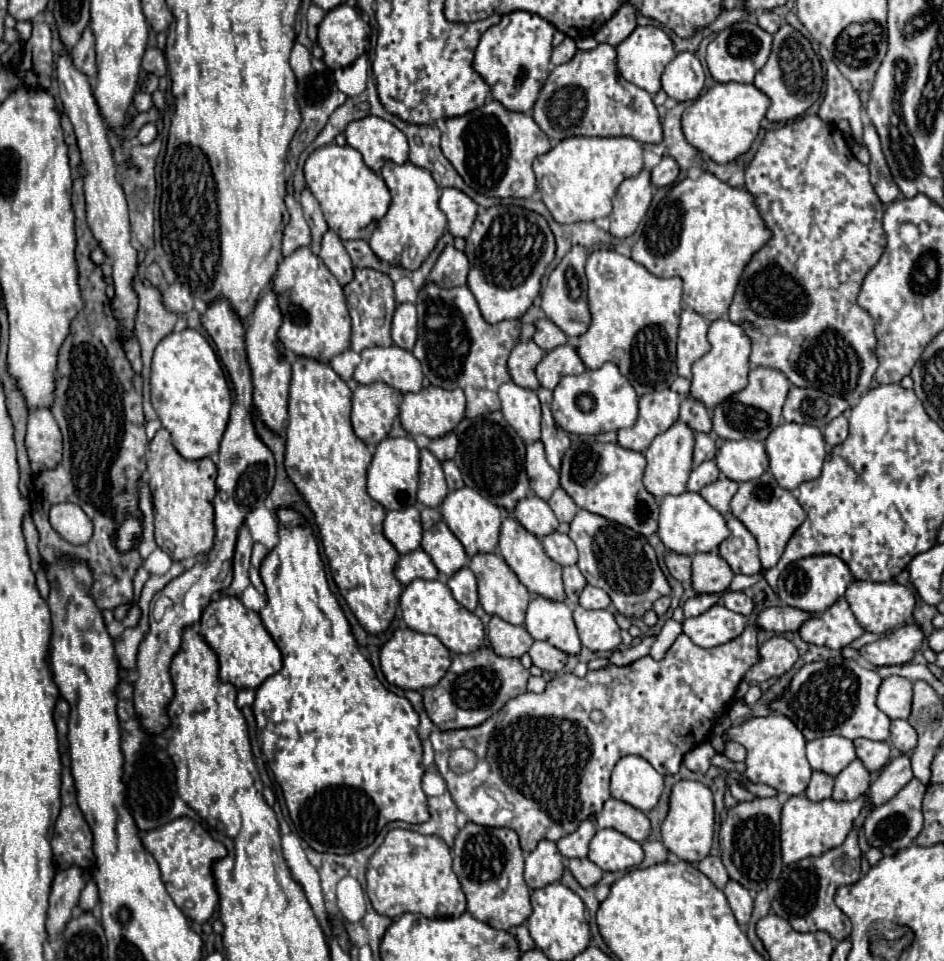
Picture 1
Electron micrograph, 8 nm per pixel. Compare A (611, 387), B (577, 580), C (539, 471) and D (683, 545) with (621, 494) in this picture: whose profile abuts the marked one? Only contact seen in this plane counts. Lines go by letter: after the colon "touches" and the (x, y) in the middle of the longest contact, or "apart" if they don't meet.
A: touches (583, 436)
B: apart
C: touches (558, 478)
D: touches (657, 517)

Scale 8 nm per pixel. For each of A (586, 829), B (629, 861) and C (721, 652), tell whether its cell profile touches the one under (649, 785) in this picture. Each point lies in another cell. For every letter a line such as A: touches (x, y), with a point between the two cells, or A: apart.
A: apart
B: apart
C: touches (630, 755)

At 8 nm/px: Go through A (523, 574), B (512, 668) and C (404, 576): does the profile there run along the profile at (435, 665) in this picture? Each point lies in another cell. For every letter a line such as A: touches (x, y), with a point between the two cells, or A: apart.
A: apart
B: touches (442, 677)
C: apart

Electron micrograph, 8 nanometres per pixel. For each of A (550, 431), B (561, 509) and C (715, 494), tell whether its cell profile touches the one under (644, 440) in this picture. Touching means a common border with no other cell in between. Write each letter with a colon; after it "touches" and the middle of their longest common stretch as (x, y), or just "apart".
A: apart
B: apart
C: apart

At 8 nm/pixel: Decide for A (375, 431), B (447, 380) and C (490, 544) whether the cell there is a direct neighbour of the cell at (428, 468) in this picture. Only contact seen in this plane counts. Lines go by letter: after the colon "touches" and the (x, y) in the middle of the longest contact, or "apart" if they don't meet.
A: apart
B: apart
C: touches (444, 499)

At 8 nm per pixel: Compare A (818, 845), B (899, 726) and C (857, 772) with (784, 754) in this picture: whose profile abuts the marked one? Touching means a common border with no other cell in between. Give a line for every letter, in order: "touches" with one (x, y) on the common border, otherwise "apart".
A: touches (795, 795)
B: apart
C: apart

